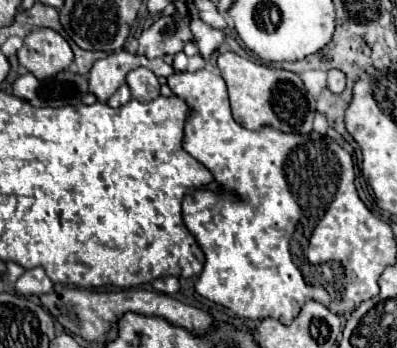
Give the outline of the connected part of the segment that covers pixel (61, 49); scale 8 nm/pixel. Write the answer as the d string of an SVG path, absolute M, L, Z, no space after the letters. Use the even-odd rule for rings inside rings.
M49 28L33 30L31 34L25 36L23 46L17 52L21 66L23 66L23 50L25 50L25 68L39 80L63 72L73 62L73 52L67 40Z

